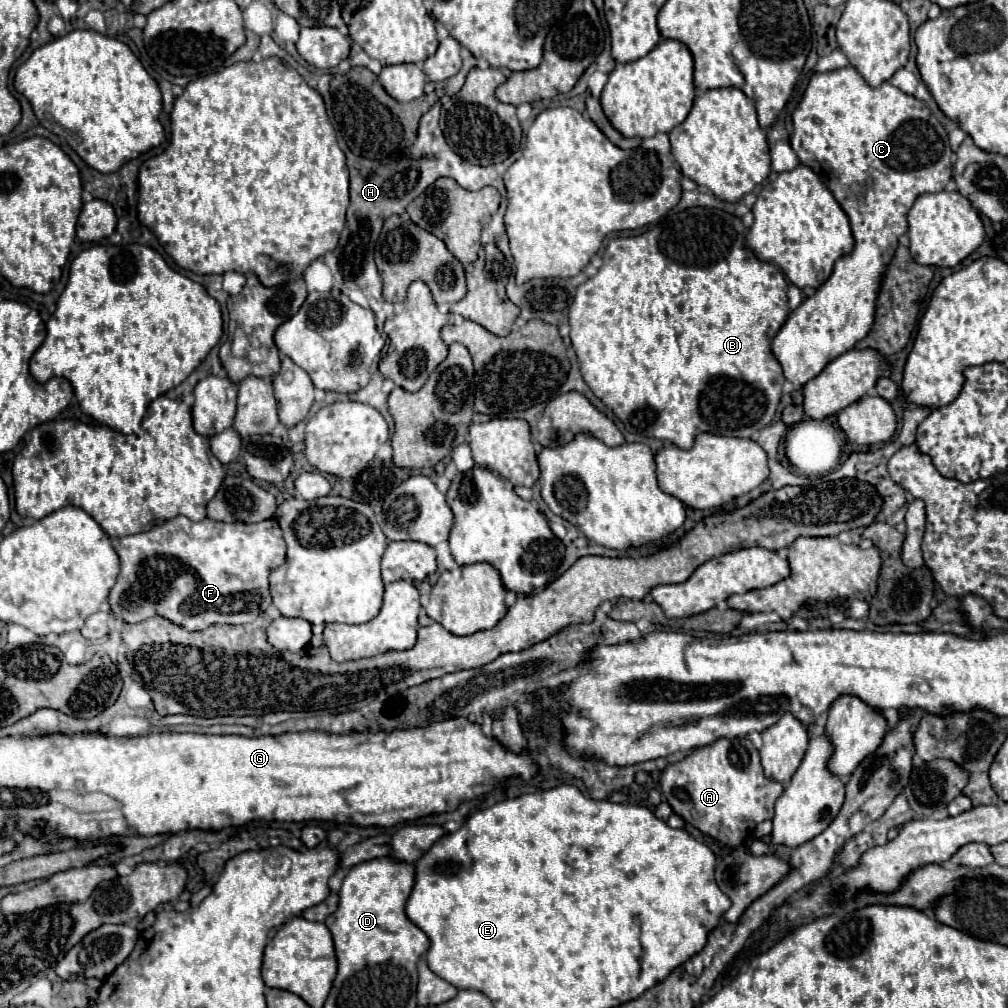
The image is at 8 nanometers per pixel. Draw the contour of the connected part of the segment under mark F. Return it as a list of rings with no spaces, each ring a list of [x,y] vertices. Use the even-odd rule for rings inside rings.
[[[176,516],[148,532],[114,538],[112,548],[120,558],[120,574],[108,596],[112,616],[122,624],[138,624],[162,616],[186,630],[256,620],[272,604],[268,576],[276,566],[284,564],[286,554],[284,538],[274,518],[258,524],[224,524],[210,518],[194,522],[186,516]],[[150,558],[170,560],[168,576],[158,582],[146,578],[144,564]],[[134,584],[140,584],[142,596],[132,596]]]

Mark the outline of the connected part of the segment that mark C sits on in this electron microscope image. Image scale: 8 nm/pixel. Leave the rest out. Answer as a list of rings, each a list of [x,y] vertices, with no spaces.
[[[844,66],[822,74],[816,72],[810,78],[800,104],[792,112],[792,126],[792,150],[796,152],[800,164],[816,172],[834,194],[850,220],[854,236],[854,250],[834,264],[832,276],[816,290],[814,296],[806,298],[788,316],[788,320],[772,340],[772,352],[782,364],[786,380],[790,380],[794,384],[794,390],[800,392],[802,386],[816,374],[820,374],[828,362],[852,350],[854,344],[870,332],[882,278],[888,270],[890,260],[894,258],[898,238],[908,230],[906,214],[918,194],[942,192],[946,188],[948,180],[952,178],[952,150],[948,146],[946,130],[920,100],[904,94],[902,90],[896,90],[896,86],[892,86],[890,82],[884,82],[878,88],[868,86],[854,66]]]

